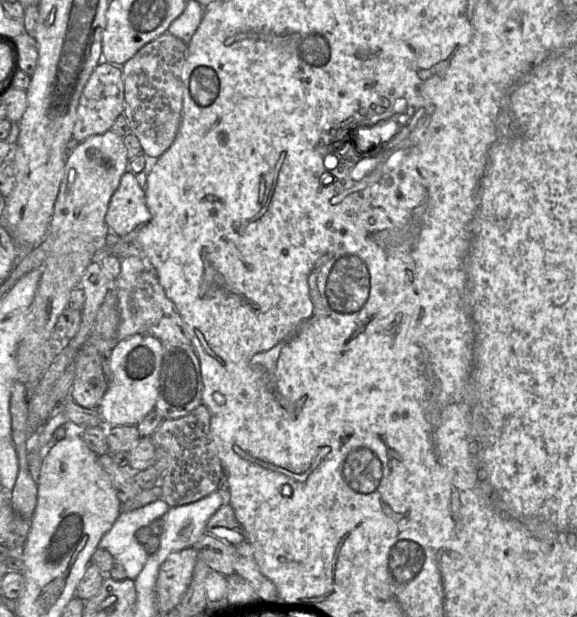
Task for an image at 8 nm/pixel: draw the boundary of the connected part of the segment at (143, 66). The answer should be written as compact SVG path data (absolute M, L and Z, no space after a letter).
M165 32L141 47L122 66L125 108L130 132L139 140L143 153L151 161L160 157L173 143L180 127L184 84L182 68L188 46L181 39Z

